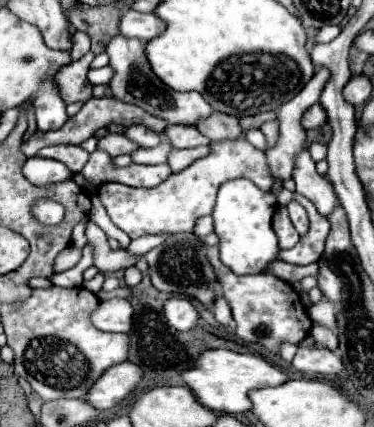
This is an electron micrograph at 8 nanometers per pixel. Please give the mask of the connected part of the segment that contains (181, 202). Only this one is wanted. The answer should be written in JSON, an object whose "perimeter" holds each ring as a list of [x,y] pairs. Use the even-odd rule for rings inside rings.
{"perimeter":[[[246,139],[242,141],[222,141],[222,145],[212,145],[212,153],[180,173],[172,173],[158,187],[136,189],[118,183],[106,183],[98,187],[98,197],[104,203],[112,223],[120,227],[130,239],[138,239],[144,235],[162,235],[162,233],[180,233],[192,231],[196,221],[204,215],[212,215],[216,203],[218,187],[236,177],[252,179],[262,191],[270,191],[272,177],[266,169],[264,151],[250,145]]]}

